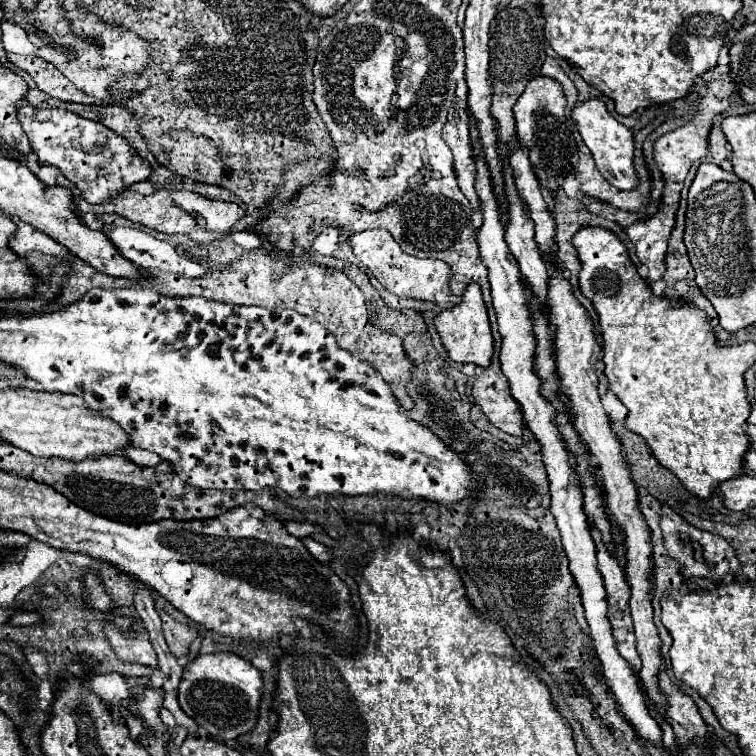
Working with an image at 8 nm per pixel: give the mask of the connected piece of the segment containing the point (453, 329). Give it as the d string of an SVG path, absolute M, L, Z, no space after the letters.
M470 283L466 287L466 293L462 295L462 301L458 305L438 313L434 323L436 323L436 329L438 329L442 343L452 361L488 367L488 363L494 355L494 337L490 331L490 321L488 321L488 311L486 311L484 299L482 299L482 291L476 283Z

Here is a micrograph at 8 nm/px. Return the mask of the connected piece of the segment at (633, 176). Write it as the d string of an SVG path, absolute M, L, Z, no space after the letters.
M600 99L584 101L582 105L576 105L572 111L572 119L578 125L578 131L586 143L586 147L592 151L598 171L620 191L632 191L638 187L638 173L634 169L634 135L632 131L618 123L606 109L606 105Z

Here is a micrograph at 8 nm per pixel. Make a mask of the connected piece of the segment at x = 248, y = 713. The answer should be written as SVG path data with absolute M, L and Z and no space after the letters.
M234 653L198 655L196 661L184 665L178 687L180 707L216 741L230 741L258 725L258 705L262 701L262 673Z

